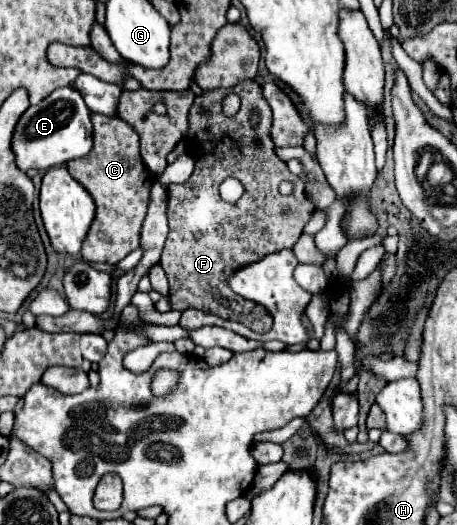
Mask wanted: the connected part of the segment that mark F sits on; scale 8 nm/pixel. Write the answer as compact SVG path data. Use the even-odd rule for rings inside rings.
M242 81L232 89L214 89L196 97L190 109L192 133L196 133L196 129L218 129L218 133L226 131L218 135L214 139L214 147L204 151L196 161L192 177L174 187L174 195L182 195L182 199L172 199L172 185L168 187L170 233L160 265L170 281L168 299L172 309L200 309L220 315L222 319L238 321L256 333L266 333L272 327L272 315L262 305L236 295L226 283L234 271L256 263L274 251L292 247L316 209L306 197L304 183L298 177L292 177L288 165L276 157L275 145L270 137L271 124L272 111L262 97L260 85L254 81ZM230 91L242 101L240 111L234 117L226 117L222 111L222 101ZM254 111L258 113L256 127L250 122ZM224 177L236 177L244 185L244 193L236 203L226 203L218 193ZM284 179L294 183L294 193L288 197L278 193L278 185ZM212 289L220 289L220 293L230 301L230 309L222 309L222 305L216 303Z

